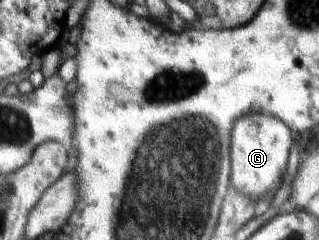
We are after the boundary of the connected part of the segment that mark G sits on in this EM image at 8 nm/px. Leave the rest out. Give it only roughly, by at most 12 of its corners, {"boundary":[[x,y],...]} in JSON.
{"boundary":[[271,114],[235,126],[230,188],[251,200],[275,188],[291,130]]}

